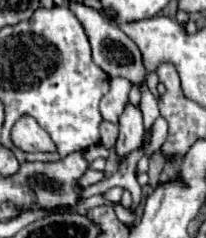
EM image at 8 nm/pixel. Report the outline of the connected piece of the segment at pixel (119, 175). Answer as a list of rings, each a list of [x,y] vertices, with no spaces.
[[[146,131],[146,133],[144,133],[144,139],[142,139],[140,149],[134,149],[132,153],[128,153],[128,157],[124,157],[124,161],[118,165],[118,171],[116,171],[114,175],[106,177],[102,183],[96,183],[96,185],[86,187],[86,189],[84,189],[84,193],[82,193],[82,197],[102,195],[102,193],[106,193],[108,189],[112,189],[112,187],[116,187],[116,185],[118,185],[118,187],[124,187],[124,189],[128,189],[128,191],[132,193],[133,203],[130,211],[134,213],[140,204],[140,199],[142,199],[142,187],[140,187],[140,185],[138,185],[138,181],[136,181],[134,169],[136,169],[136,163],[138,163],[138,161],[146,155],[146,151],[148,151],[150,135],[152,135],[152,131]]]

